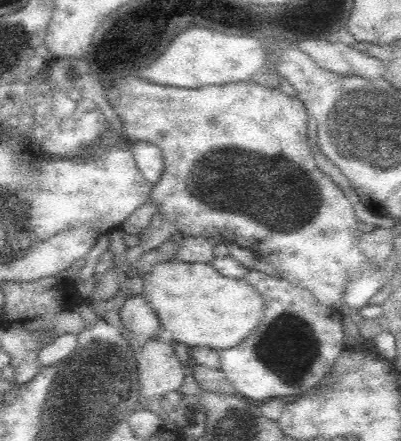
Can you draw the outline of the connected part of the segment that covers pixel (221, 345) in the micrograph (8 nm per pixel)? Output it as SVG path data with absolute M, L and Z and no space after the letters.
M160 262L144 276L144 298L158 312L160 324L172 334L172 342L214 350L234 348L264 318L262 296L246 282L222 276L212 264Z

